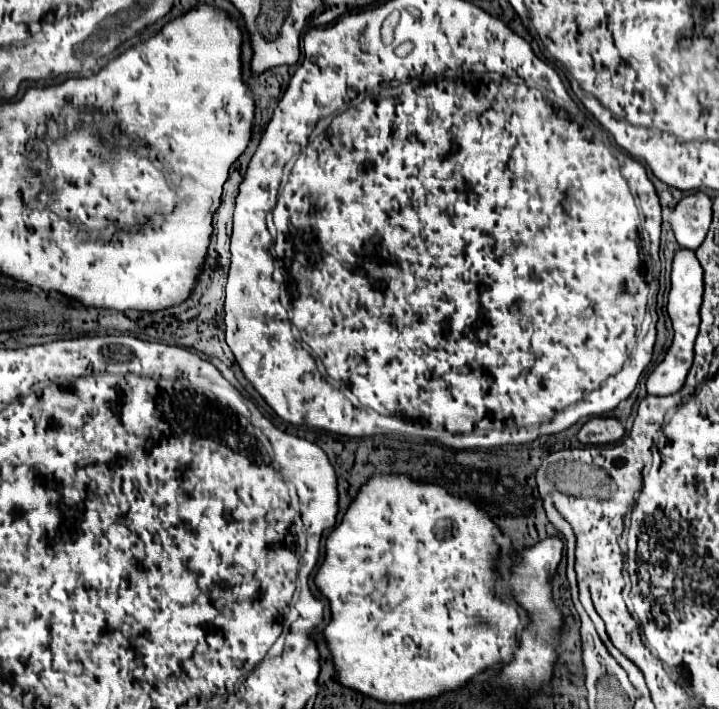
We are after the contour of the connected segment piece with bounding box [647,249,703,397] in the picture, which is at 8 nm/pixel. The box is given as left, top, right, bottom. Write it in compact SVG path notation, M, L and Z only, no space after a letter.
M679 249L673 257L673 269L671 269L671 291L669 291L669 303L667 303L667 313L673 321L673 343L665 355L665 359L655 367L655 371L647 379L647 393L649 395L673 395L677 393L685 377L693 365L693 345L695 337L699 331L699 307L701 307L701 297L703 297L703 269L695 257L693 251L689 249Z

